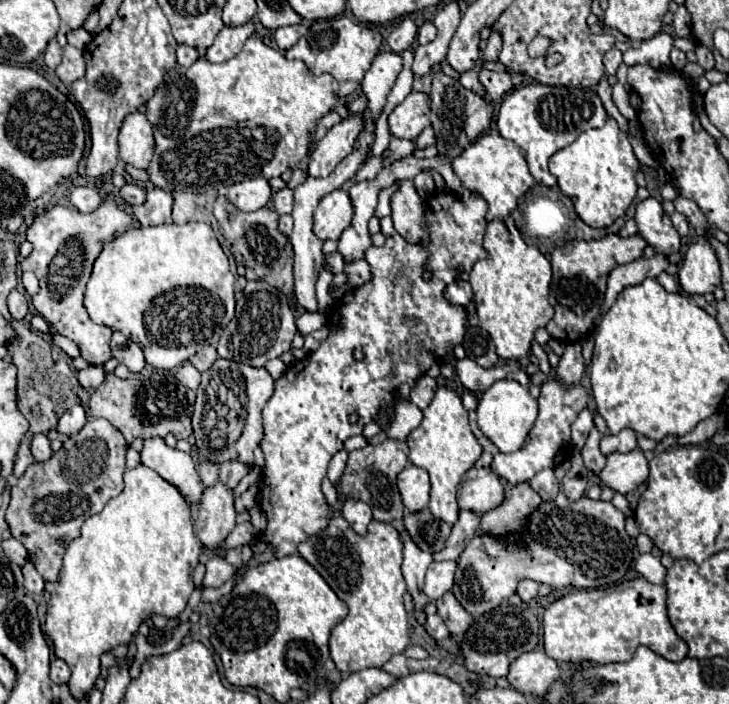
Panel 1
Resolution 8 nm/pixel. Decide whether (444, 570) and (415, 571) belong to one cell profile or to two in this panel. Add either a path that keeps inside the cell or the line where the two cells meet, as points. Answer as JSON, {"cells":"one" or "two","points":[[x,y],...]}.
{"cells":"two","points":[[431,601],[427,596],[424,596],[422,588],[424,585],[425,575],[427,574],[427,569],[434,560]]}

